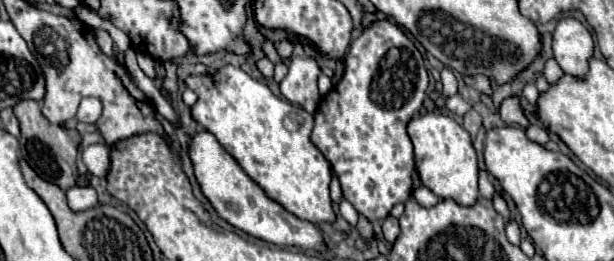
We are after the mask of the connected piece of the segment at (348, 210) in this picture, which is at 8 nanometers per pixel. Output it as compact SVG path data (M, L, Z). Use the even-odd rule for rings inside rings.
M342 198L342 200L340 200L338 210L340 210L340 214L348 220L348 224L350 224L350 226L356 226L356 222L358 222L358 212L354 210L354 206L352 206L346 198Z

